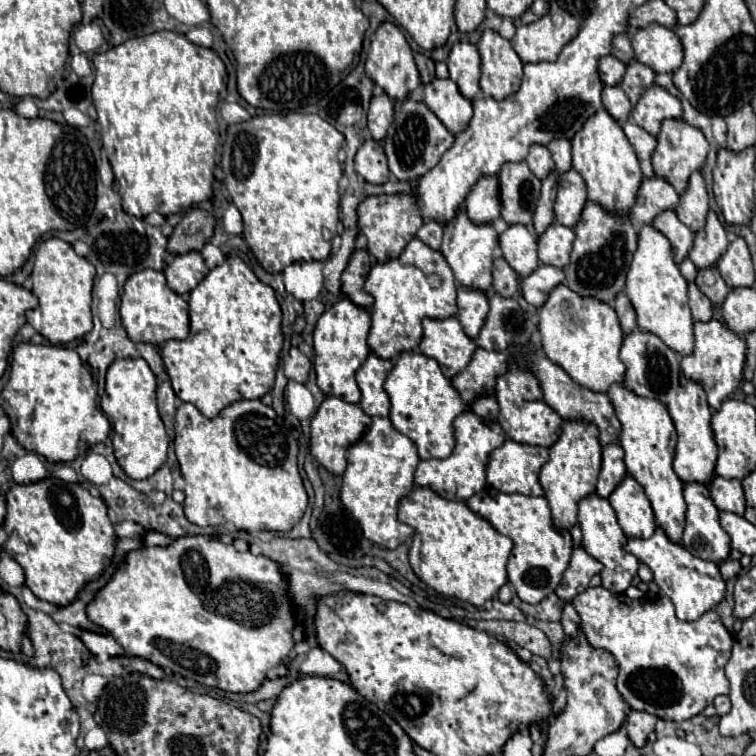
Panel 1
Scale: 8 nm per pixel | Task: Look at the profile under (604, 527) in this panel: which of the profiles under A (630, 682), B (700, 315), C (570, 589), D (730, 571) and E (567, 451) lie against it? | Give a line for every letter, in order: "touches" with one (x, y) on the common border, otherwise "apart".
A: touches (611, 591)
B: apart
C: touches (593, 558)
D: apart
E: touches (578, 505)

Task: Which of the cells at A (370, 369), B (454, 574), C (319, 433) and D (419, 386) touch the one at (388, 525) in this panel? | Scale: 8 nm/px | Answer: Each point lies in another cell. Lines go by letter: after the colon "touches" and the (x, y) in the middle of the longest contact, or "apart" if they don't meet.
A: touches (380, 416)
B: touches (400, 520)
C: touches (354, 443)
D: touches (406, 437)

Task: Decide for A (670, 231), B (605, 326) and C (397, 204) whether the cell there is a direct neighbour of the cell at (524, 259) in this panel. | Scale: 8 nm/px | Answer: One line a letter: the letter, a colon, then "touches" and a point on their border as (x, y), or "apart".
A: apart
B: apart
C: apart

